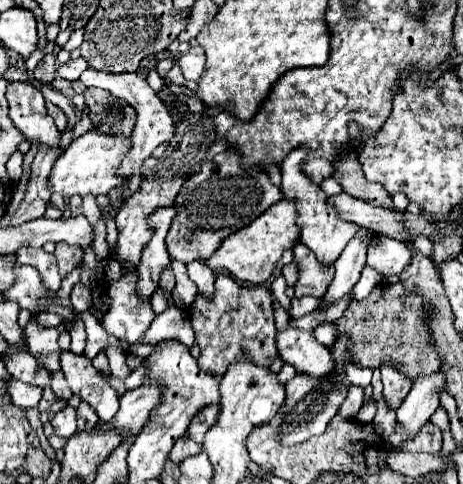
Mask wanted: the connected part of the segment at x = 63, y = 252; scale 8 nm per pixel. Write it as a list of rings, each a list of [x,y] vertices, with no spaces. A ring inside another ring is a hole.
[[[64,243],[56,245],[56,251],[54,251],[56,259],[58,259],[58,267],[60,267],[60,275],[64,277],[68,271],[72,271],[84,257],[84,249],[76,249],[76,245],[68,247]]]

